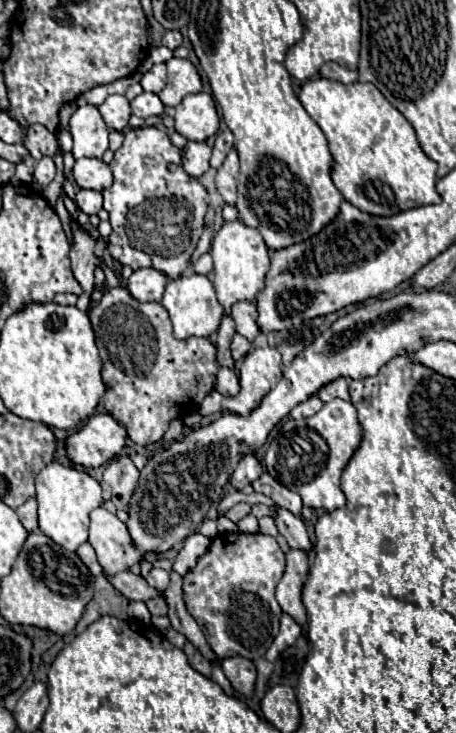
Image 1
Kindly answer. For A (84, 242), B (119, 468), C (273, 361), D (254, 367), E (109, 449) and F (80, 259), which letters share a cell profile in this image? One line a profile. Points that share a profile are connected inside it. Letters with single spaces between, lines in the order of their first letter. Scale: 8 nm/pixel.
A F
B
C D
E

